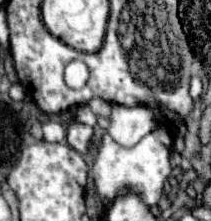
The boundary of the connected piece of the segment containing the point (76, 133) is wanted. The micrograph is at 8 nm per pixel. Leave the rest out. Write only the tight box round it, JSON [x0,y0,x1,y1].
[66,121,94,153]

